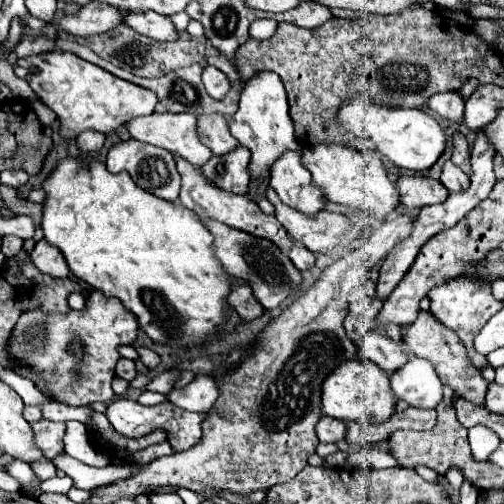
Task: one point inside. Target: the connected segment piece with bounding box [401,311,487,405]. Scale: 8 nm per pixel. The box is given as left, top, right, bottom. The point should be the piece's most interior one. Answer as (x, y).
(425, 338)

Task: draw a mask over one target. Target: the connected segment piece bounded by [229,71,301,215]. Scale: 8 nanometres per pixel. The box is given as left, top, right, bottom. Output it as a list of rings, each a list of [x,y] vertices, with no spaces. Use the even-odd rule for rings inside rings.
[[[259,71],[255,73],[241,91],[241,99],[239,99],[239,109],[231,119],[231,135],[245,145],[251,151],[251,185],[249,185],[249,197],[255,199],[261,207],[263,213],[273,215],[275,207],[267,201],[267,197],[257,197],[255,195],[255,179],[265,175],[269,171],[269,167],[273,165],[273,161],[287,149],[301,149],[301,145],[297,143],[295,135],[293,135],[293,121],[289,117],[289,105],[287,105],[287,95],[283,89],[283,83],[279,79],[277,73],[273,71]]]

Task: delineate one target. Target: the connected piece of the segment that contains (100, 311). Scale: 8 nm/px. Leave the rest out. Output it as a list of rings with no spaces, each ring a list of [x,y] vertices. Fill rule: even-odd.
[[[93,291],[83,311],[71,311],[67,315],[45,315],[41,311],[23,313],[11,335],[11,355],[19,359],[19,363],[27,363],[43,373],[53,399],[67,405],[87,405],[93,401],[107,403],[115,395],[111,379],[115,377],[115,363],[119,359],[117,345],[131,345],[137,339],[137,327],[135,315],[127,311],[117,297]],[[73,339],[83,343],[83,359],[75,359],[67,351]],[[75,373],[79,373],[81,379],[75,379]]]

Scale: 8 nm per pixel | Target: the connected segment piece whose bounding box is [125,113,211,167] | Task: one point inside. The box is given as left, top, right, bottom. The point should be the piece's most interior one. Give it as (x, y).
(175, 132)

